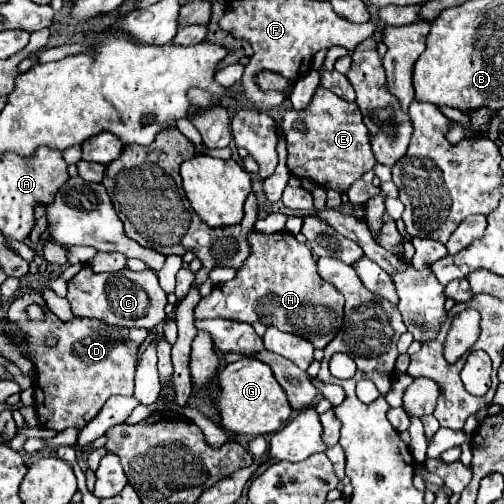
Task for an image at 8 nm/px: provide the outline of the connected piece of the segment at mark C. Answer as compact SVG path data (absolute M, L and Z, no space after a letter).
M84 265L70 281L68 281L68 295L66 299L72 305L72 311L78 317L96 317L108 325L118 325L118 327L140 327L140 329L154 329L156 325L160 325L166 319L164 307L166 307L166 293L162 291L162 287L158 285L158 277L154 271L144 269L140 273L136 271L114 271L114 273L94 273L90 265Z

